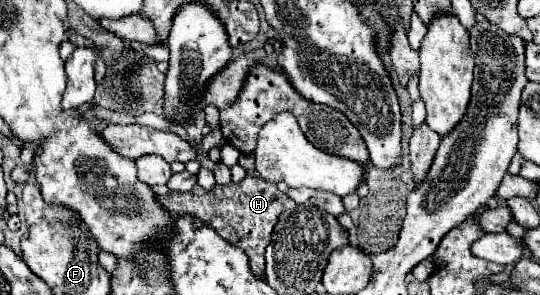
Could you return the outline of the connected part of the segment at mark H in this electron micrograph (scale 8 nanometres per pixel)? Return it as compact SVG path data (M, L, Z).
M246 177L238 185L236 183L230 183L226 187L216 185L210 193L196 185L188 193L172 191L170 195L158 197L158 199L172 213L178 213L178 215L188 213L188 215L194 215L194 217L202 219L204 223L212 225L220 237L224 237L228 243L240 247L250 257L250 267L260 277L264 275L264 249L270 243L270 233L278 221L278 215L282 211L296 207L296 203L286 193L282 193L274 183L268 183L260 177Z

